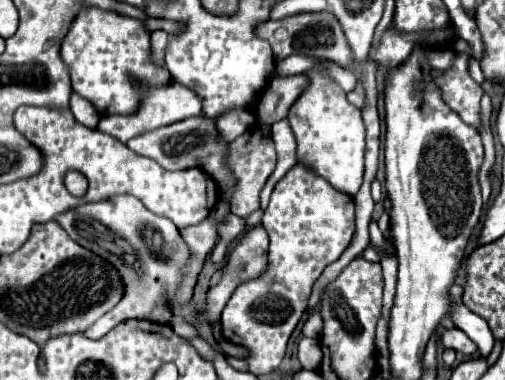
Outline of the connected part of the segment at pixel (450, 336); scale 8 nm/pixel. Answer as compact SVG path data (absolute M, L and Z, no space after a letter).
M444 329L440 343L444 349L454 349L464 355L474 355L474 351L476 351L476 347L474 347L474 343L470 343L468 335L458 329Z

